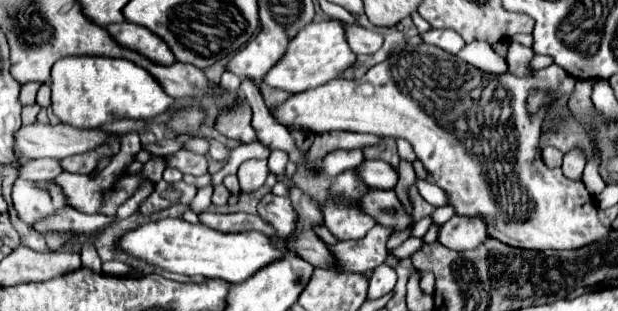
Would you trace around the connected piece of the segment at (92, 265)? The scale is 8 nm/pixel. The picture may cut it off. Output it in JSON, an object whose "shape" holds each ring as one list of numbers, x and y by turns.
{"shape":[[87,243,87,245,84,245,82,247,81,260,82,264,92,271,102,273,102,262,99,259,98,254,91,243]]}

